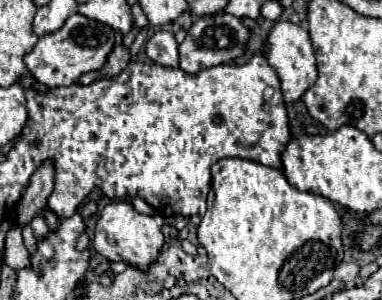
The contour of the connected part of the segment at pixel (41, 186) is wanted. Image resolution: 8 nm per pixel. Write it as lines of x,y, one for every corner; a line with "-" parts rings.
48,159
36,167
36,171
30,177
30,185
24,191
18,207
18,223
24,225
32,221
36,215
44,215
48,221
49,231
54,232
58,228
58,219
54,213
46,211
46,201
54,189
54,161

